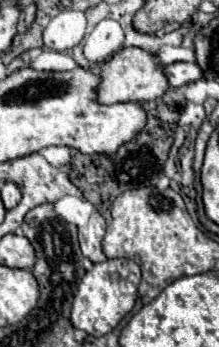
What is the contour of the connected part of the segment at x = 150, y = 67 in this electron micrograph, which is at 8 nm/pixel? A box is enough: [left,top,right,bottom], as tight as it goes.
[96,48,168,104]

